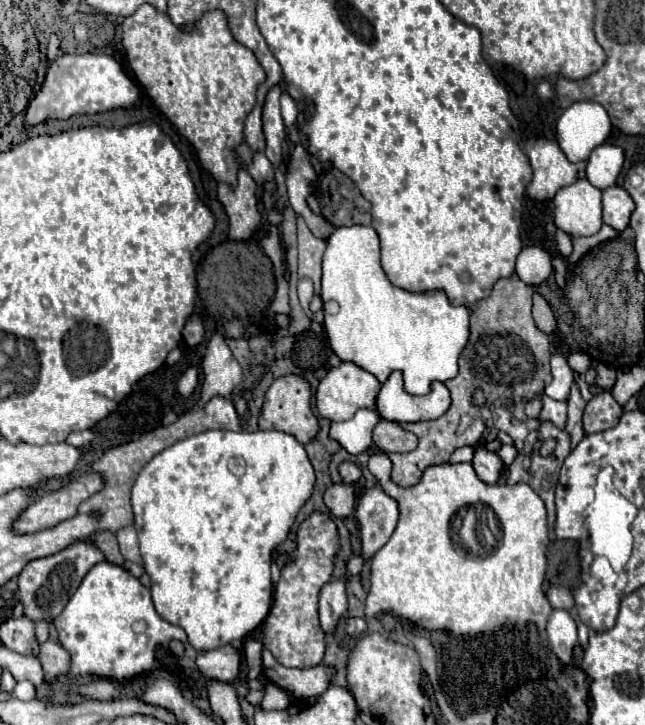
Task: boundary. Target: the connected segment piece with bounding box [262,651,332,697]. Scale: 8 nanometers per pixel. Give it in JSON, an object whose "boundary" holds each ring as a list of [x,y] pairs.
{"boundary":[[[262,651],[264,675],[280,689],[292,693],[294,697],[312,697],[312,693],[324,693],[330,685],[330,667],[310,667],[310,669],[288,669],[280,665],[270,651]]]}

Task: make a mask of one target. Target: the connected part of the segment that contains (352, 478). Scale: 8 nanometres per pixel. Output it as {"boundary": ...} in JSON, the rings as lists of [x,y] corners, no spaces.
{"boundary":[[[342,461],[338,465],[338,471],[342,475],[342,481],[346,481],[346,483],[356,483],[360,479],[360,475],[362,475],[360,465],[354,463],[354,461]]]}

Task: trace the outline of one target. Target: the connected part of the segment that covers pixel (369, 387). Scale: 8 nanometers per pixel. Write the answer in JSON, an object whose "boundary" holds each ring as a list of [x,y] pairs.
{"boundary":[[[340,363],[338,367],[332,367],[326,377],[320,381],[316,389],[316,407],[318,413],[330,421],[346,421],[350,419],[358,409],[376,409],[376,395],[380,391],[382,383],[356,363]]]}

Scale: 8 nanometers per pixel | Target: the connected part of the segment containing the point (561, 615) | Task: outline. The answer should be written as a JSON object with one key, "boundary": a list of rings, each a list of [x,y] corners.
{"boundary":[[[554,609],[548,621],[548,641],[556,657],[564,663],[570,663],[572,649],[576,643],[576,623],[564,609]]]}

